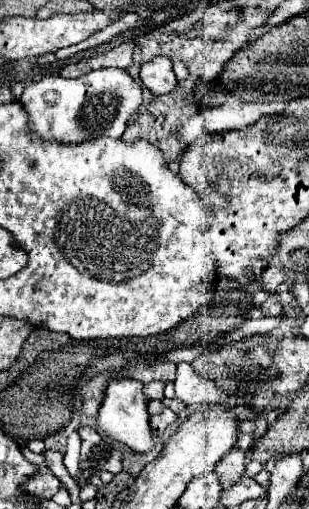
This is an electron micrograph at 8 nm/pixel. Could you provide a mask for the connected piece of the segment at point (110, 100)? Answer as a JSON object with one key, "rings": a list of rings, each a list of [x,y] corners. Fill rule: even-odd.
{"rings":[[[112,67],[90,71],[78,79],[46,75],[26,85],[20,103],[28,113],[28,127],[38,139],[56,139],[64,143],[82,143],[96,137],[120,139],[128,119],[142,103],[142,87],[124,69]]]}

